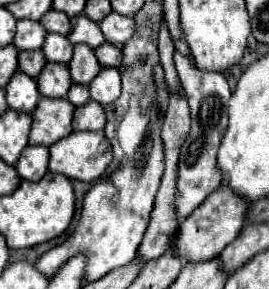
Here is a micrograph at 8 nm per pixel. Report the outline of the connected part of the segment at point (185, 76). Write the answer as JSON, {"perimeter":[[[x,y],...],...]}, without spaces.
{"perimeter":[[[181,52],[173,54],[175,68],[179,72],[181,84],[187,92],[189,106],[191,106],[191,132],[187,136],[187,142],[181,148],[179,156],[179,178],[177,178],[177,198],[175,208],[179,218],[189,216],[213,190],[221,186],[221,174],[217,170],[217,148],[223,138],[223,132],[227,130],[227,102],[231,98],[231,90],[227,84],[225,74],[213,74],[203,72],[191,66],[189,58]]]}

